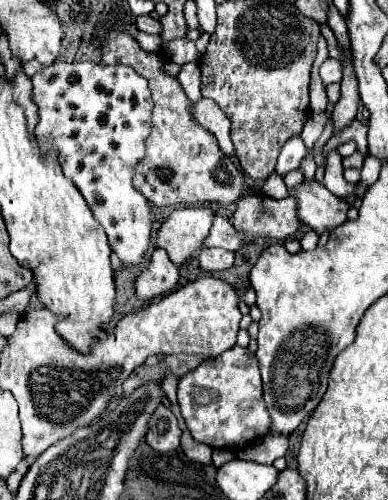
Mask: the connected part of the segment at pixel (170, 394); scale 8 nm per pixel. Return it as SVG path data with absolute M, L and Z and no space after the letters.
M167 372L165 380L162 382L162 389L171 403L177 403L176 391L178 380L175 375Z

